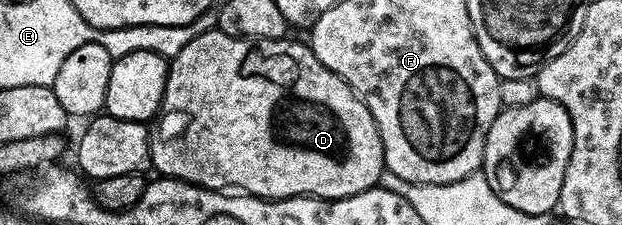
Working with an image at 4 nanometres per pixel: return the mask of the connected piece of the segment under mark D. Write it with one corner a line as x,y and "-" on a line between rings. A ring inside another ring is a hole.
216,30
191,38
191,42
187,42
187,46
183,46
183,50
179,50
179,54
168,61
169,73
161,99
161,110
155,117
149,138
149,162
152,171
155,170
157,172
154,173
170,180
185,180
189,184
197,184
200,188
240,190
250,196
261,196
264,200
282,200
292,196
316,196
319,200
327,201
342,200
366,192
368,188
378,187
386,166
383,142
375,126
375,118
371,118
371,110
367,110
365,103
353,93
347,82
343,82
343,78
327,70
327,66
323,66
323,62
315,58
308,43
296,44
289,39
240,40

